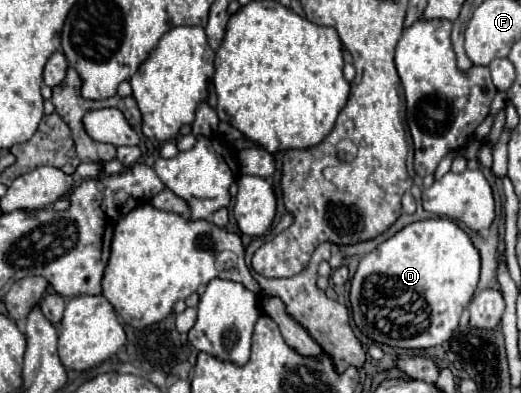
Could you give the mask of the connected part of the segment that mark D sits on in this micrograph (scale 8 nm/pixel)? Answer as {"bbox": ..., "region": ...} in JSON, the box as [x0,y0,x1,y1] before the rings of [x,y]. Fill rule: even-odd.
{"bbox":[349,219,479,349],"region":[[[451,219],[417,221],[359,261],[349,299],[355,325],[371,341],[401,349],[429,349],[449,341],[479,281],[479,253]]]}

